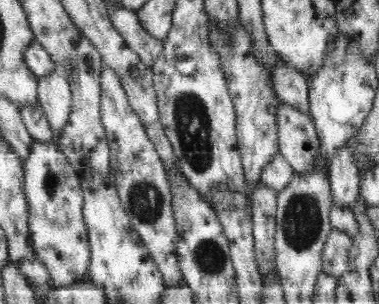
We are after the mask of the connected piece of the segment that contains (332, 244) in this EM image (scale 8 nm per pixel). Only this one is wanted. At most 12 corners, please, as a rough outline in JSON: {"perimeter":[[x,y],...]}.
{"perimeter":[[331,229],[322,253],[323,271],[342,276],[353,238]]}

